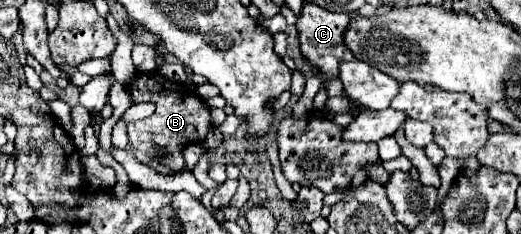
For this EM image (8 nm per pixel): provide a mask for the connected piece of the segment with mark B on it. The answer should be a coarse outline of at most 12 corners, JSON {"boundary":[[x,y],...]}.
{"boundary":[[138,72],[132,104],[156,112],[128,124],[130,144],[170,172],[184,168],[182,146],[202,142],[210,110],[188,86]]}

